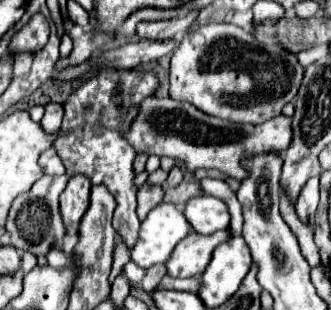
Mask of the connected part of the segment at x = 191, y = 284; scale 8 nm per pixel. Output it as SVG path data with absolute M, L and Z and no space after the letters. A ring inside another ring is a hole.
M164 276L162 284L158 288L170 288L170 290L186 290L186 292L198 292L198 278L186 278L186 280L176 280L170 276Z

